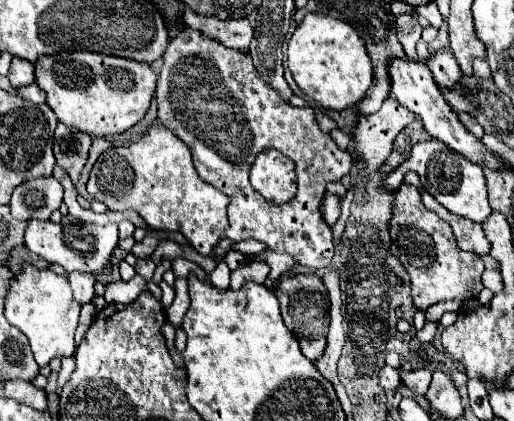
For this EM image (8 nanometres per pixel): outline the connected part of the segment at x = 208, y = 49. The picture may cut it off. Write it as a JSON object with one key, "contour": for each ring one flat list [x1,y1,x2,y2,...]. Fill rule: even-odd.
{"contour":[[191,29,173,37,163,55,157,107,159,123,191,147,199,177,231,199,227,239,257,239,269,251,287,253,309,269,325,269,331,263,333,233,317,209,325,185,349,173,351,153,341,151,327,133,319,131,311,107,289,107,259,77,249,55,231,51],[265,149,277,149,295,163,297,195,283,205,269,203,249,183,251,163]]}

